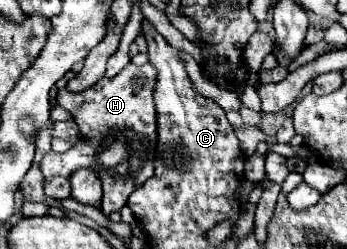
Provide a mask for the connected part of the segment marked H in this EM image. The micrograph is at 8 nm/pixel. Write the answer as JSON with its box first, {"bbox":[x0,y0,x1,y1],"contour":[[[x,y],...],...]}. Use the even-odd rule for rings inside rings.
{"bbox":[41,63,157,215],"contour":[[[129,63],[119,75],[113,79],[101,77],[97,85],[81,91],[71,93],[67,89],[59,89],[57,103],[69,111],[73,117],[79,117],[77,123],[81,127],[81,139],[75,147],[71,147],[65,153],[47,153],[41,161],[41,171],[45,179],[51,179],[55,175],[71,177],[73,171],[81,167],[93,167],[101,181],[103,181],[103,205],[101,211],[109,215],[111,211],[119,211],[127,197],[141,187],[149,177],[153,177],[153,159],[155,159],[155,145],[157,145],[157,115],[155,115],[155,103],[153,103],[153,87],[155,87],[157,71],[151,63],[145,63],[141,67]],[[113,143],[125,143],[131,151],[131,165],[127,175],[109,173],[99,161],[99,151],[111,147]]]}

